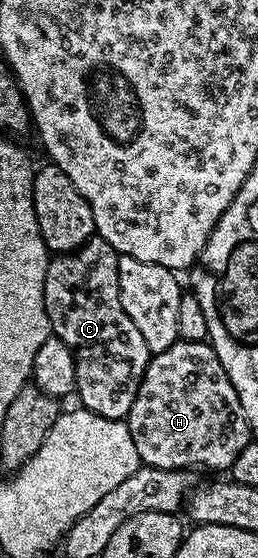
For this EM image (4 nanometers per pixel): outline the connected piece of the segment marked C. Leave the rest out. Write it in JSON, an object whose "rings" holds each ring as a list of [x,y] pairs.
{"rings":[[[97,233],[88,241],[84,241],[84,245],[80,245],[75,251],[55,254],[46,265],[46,276],[44,277],[44,305],[46,306],[46,316],[50,318],[50,329],[53,338],[64,341],[64,345],[68,345],[68,349],[74,355],[74,364],[76,365],[76,399],[82,402],[79,404],[81,404],[85,410],[92,412],[94,415],[104,417],[105,419],[125,420],[132,409],[132,401],[136,401],[136,393],[140,389],[140,381],[144,377],[152,353],[148,349],[148,345],[144,345],[144,337],[140,337],[140,329],[136,329],[136,325],[132,325],[128,313],[124,313],[124,305],[120,301],[118,256],[118,252],[112,249],[112,245],[108,245],[108,241],[101,239]]]}

